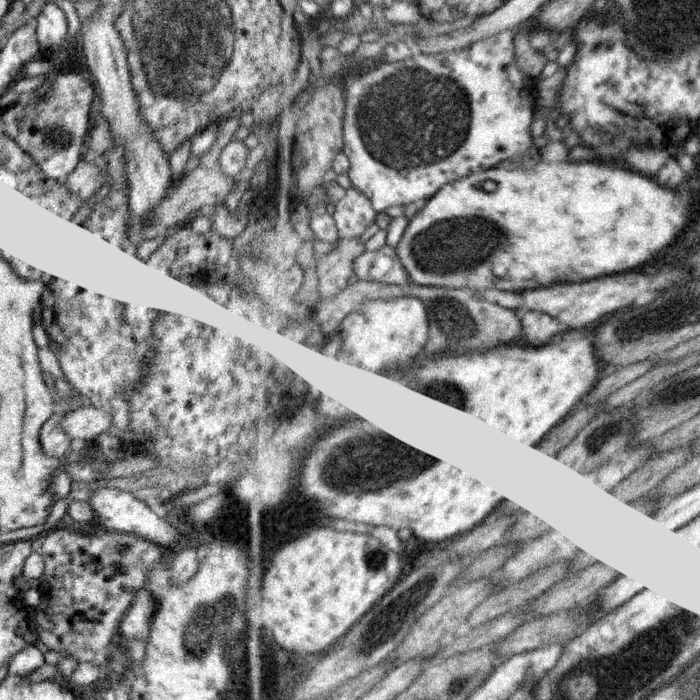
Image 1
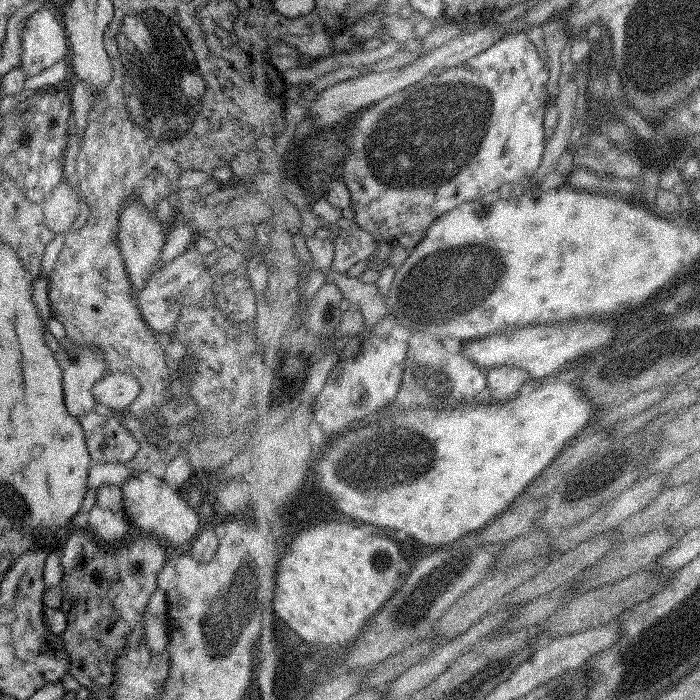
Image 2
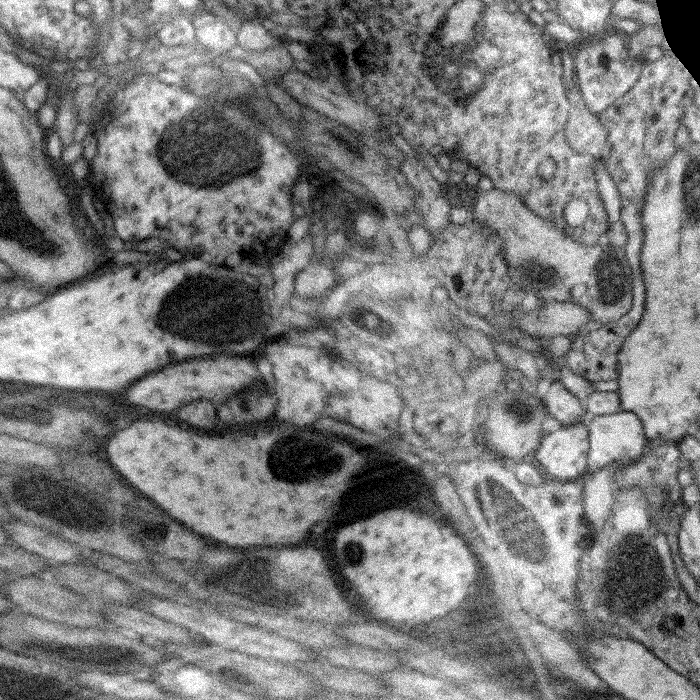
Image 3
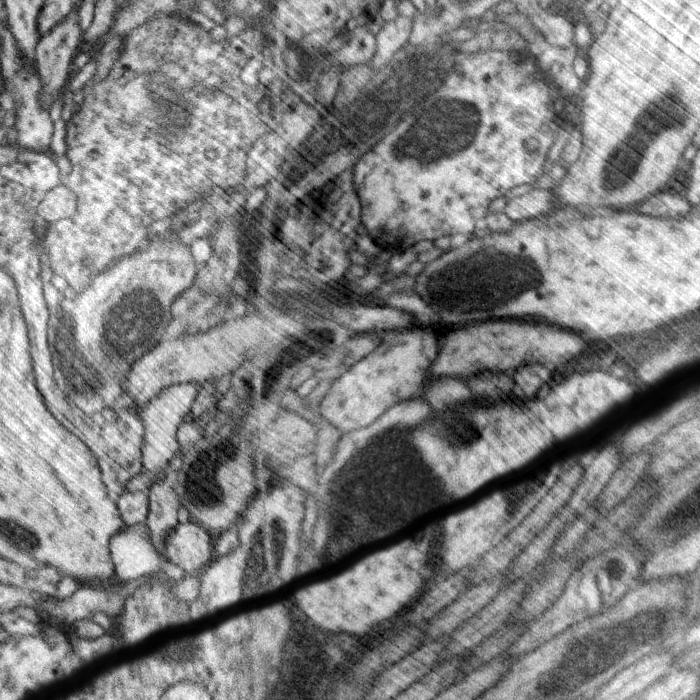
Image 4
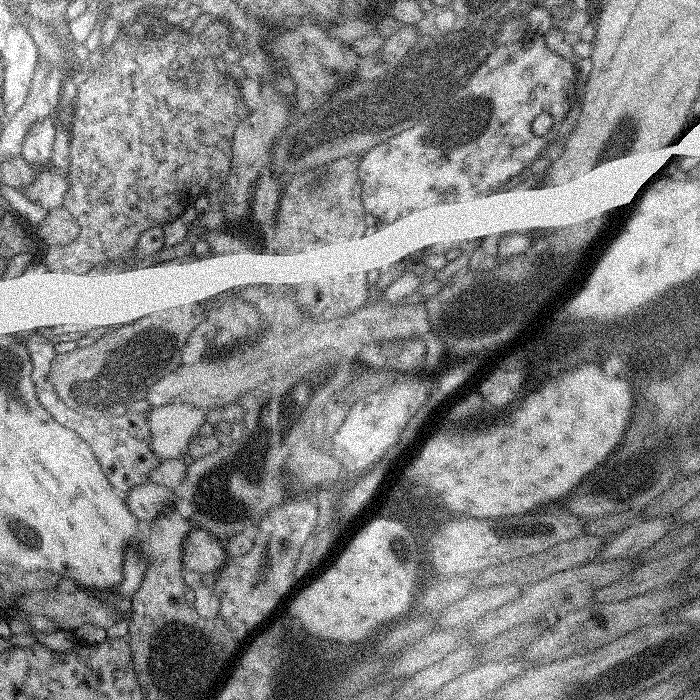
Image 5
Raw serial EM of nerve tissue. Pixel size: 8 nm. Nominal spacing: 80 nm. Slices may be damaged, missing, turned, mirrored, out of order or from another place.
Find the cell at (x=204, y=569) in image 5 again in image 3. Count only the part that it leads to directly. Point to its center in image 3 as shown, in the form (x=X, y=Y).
(x=565, y=454)

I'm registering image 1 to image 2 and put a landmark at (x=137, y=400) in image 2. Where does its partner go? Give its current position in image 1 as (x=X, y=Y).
(x=122, y=427)

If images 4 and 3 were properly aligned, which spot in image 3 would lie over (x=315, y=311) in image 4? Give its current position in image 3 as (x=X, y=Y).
(x=361, y=297)

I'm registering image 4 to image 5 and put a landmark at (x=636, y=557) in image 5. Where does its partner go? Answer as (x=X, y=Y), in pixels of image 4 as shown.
(x=625, y=475)

